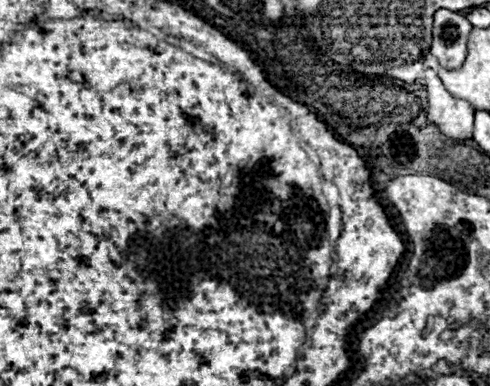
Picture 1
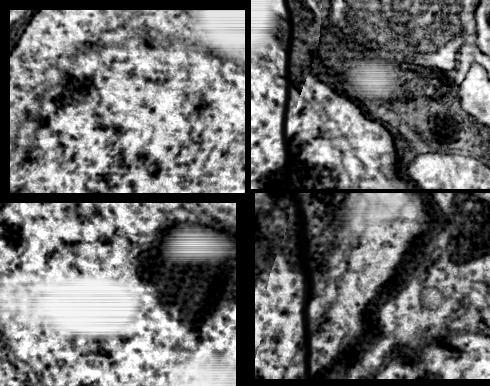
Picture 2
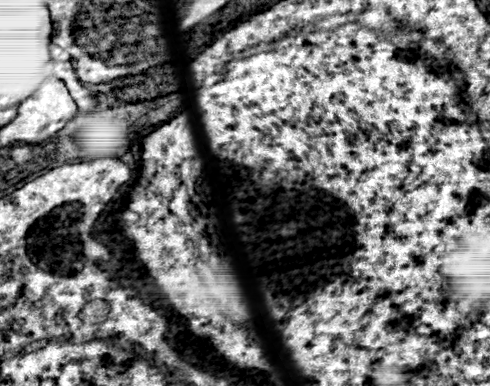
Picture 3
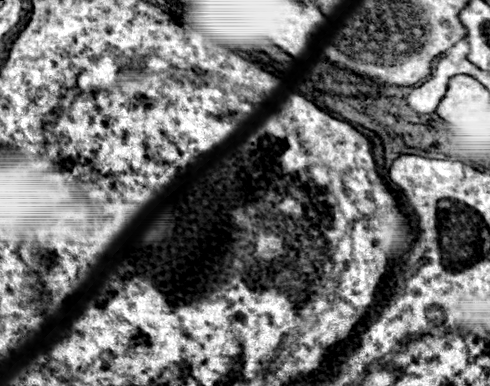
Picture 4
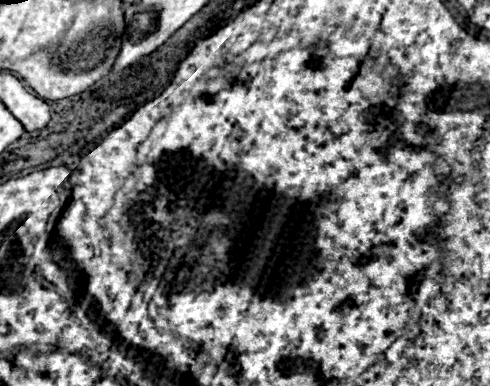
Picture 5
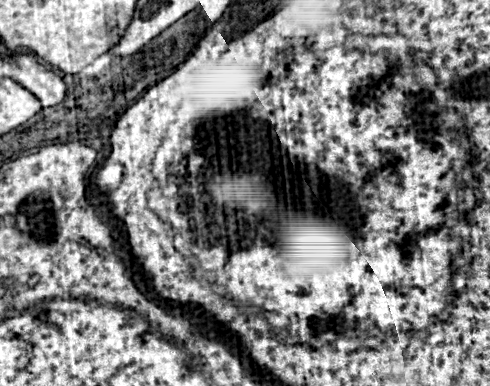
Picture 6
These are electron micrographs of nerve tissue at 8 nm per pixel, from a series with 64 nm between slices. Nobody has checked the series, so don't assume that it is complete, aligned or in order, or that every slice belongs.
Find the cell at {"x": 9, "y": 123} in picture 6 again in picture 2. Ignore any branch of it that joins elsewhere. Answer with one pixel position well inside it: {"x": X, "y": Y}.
{"x": 489, "y": 104}

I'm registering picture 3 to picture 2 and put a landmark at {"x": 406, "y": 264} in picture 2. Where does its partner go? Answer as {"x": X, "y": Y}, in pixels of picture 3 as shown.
{"x": 128, "y": 272}

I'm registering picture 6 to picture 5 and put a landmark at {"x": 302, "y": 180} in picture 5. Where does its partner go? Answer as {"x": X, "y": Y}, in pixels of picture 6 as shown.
{"x": 347, "y": 163}

